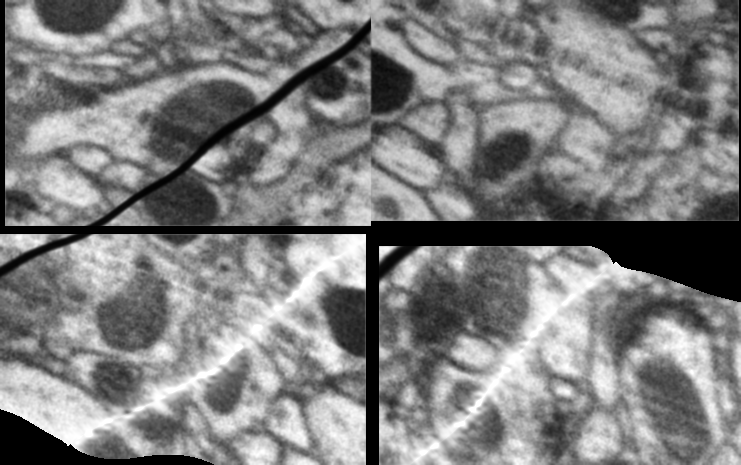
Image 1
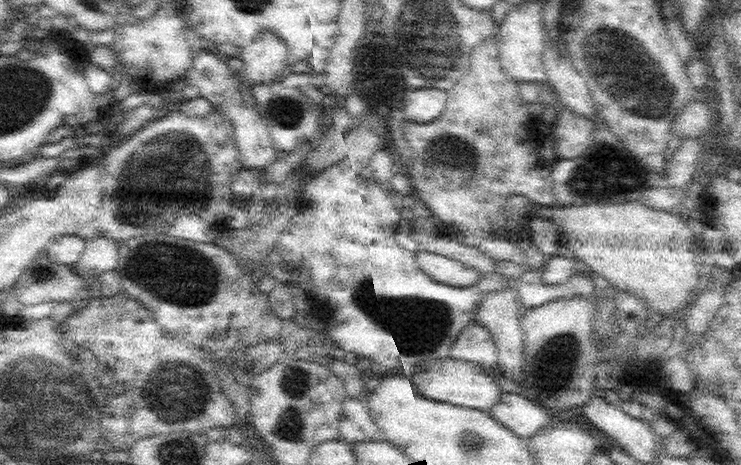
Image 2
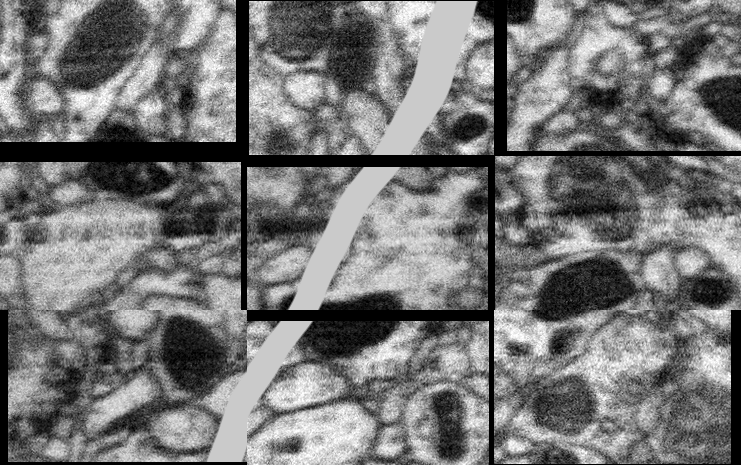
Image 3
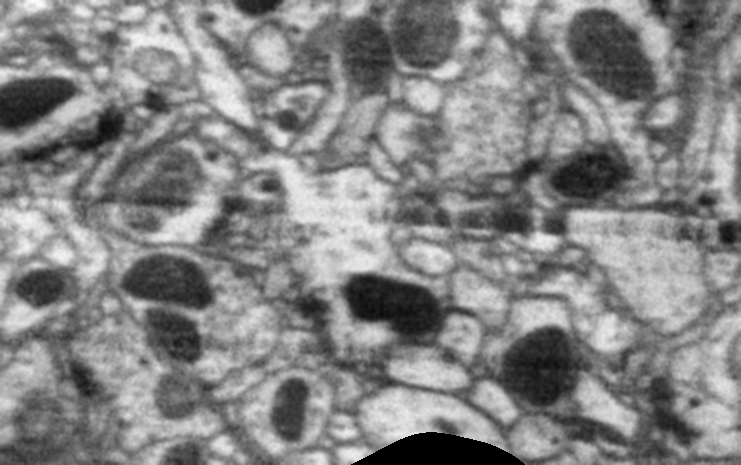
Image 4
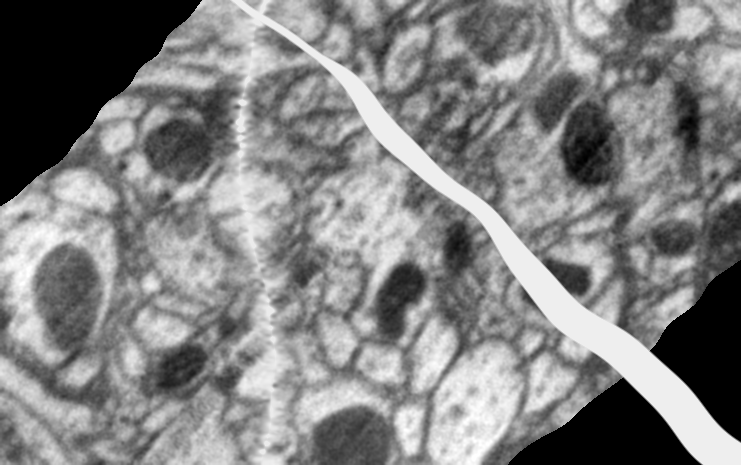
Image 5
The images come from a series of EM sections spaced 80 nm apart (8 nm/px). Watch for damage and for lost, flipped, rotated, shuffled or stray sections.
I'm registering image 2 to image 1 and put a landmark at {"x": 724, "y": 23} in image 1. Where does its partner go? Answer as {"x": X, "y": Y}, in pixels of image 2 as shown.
{"x": 729, "y": 157}

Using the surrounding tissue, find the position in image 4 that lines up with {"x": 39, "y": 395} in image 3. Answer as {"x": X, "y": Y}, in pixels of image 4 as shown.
{"x": 692, "y": 406}

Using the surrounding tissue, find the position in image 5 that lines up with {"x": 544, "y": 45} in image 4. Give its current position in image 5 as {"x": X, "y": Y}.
{"x": 107, "y": 246}

